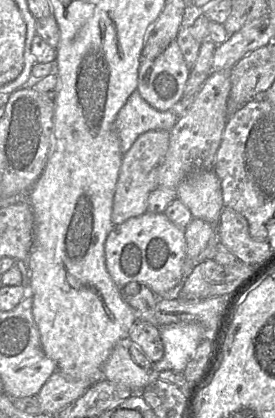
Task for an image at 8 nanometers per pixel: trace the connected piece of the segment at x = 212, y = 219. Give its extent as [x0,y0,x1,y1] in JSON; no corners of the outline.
[176,170,225,225]

